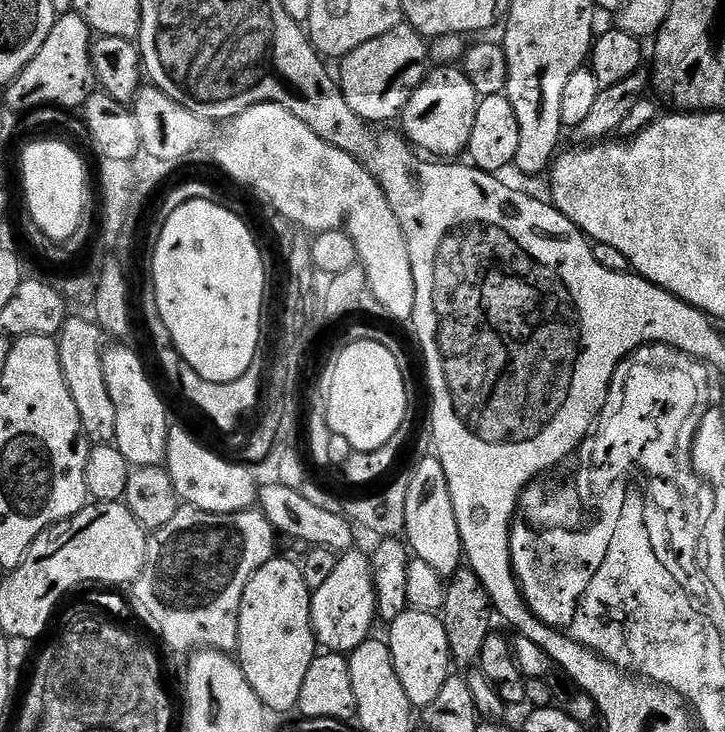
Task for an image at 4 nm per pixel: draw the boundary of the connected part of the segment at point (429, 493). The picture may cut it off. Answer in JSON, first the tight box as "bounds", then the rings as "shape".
{"bounds":[403,454,465,577],"shape":[[[428,454],[425,460],[417,462],[416,469],[411,469],[410,491],[406,493],[406,526],[403,539],[415,559],[427,562],[432,569],[438,570],[438,574],[442,577],[451,577],[465,563],[462,538],[458,534],[458,518],[454,518],[454,502],[450,502],[450,486],[446,482],[446,470],[442,470],[442,462],[437,460],[435,455]]]}

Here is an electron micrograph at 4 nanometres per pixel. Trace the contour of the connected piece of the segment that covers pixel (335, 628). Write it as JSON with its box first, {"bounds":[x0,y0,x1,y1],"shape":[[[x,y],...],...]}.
{"bounds":[312,550,378,654],"shape":[[[349,550],[339,557],[334,574],[312,593],[312,629],[321,649],[351,654],[362,642],[373,635],[372,627],[378,624],[376,591],[372,577],[372,561],[357,550]]]}

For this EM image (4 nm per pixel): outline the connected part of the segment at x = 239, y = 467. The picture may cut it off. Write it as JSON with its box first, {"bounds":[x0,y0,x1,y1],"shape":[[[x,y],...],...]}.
{"bounds":[166,428,258,514],"shape":[[[184,428],[168,429],[166,467],[174,478],[174,490],[187,507],[206,510],[210,514],[247,512],[257,503],[258,483],[252,477],[253,469],[243,463],[231,464],[216,452],[203,448]]]}

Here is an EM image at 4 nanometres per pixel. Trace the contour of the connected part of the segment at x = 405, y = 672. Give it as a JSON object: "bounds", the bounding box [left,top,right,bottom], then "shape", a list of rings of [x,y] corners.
{"bounds":[386,608,453,710],"shape":[[[413,608],[398,614],[394,622],[387,625],[386,643],[390,650],[390,658],[394,662],[394,670],[398,670],[398,679],[402,682],[402,690],[406,690],[406,698],[410,698],[413,709],[422,710],[438,698],[442,686],[446,686],[450,669],[453,667],[450,644],[447,642],[446,626],[441,617],[434,612],[419,612]]]}

